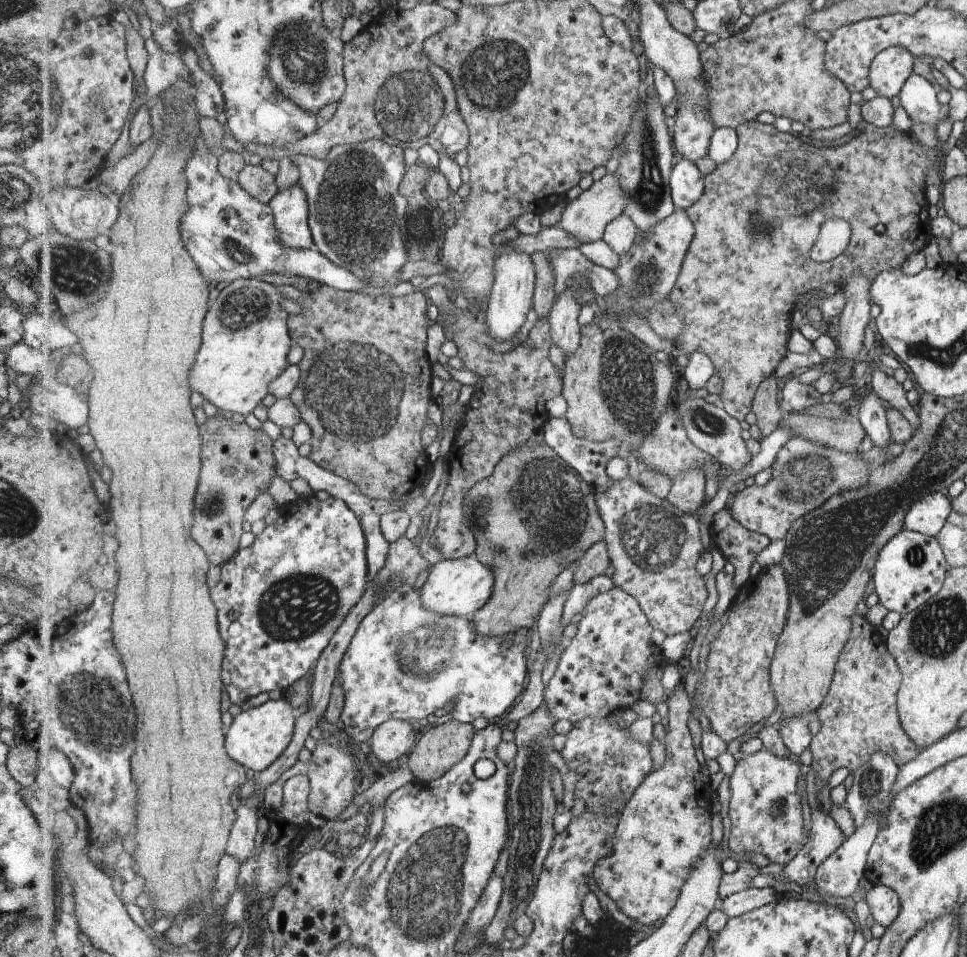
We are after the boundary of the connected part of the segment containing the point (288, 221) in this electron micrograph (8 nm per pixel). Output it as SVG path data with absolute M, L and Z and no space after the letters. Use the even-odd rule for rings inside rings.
M300 183L280 191L271 201L280 241L291 249L310 249L314 244L310 227L308 195Z

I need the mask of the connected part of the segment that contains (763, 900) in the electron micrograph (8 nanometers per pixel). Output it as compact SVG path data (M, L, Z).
M772 887L763 889L749 888L720 900L719 908L727 917L734 918L752 912L760 907L772 904L775 899L775 890Z

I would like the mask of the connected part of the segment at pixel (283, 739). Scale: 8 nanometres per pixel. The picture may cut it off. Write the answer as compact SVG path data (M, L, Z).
M269 700L262 706L251 708L235 716L225 736L225 746L229 756L239 762L245 769L251 769L256 774L272 766L289 749L293 741L297 716L295 708L287 700Z

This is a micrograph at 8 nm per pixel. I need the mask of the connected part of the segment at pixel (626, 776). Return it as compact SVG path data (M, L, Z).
M587 718L572 726L560 752L568 770L579 776L575 784L575 796L583 800L587 809L596 813L623 813L626 804L653 770L650 746L633 740L627 728L619 728L616 722Z

